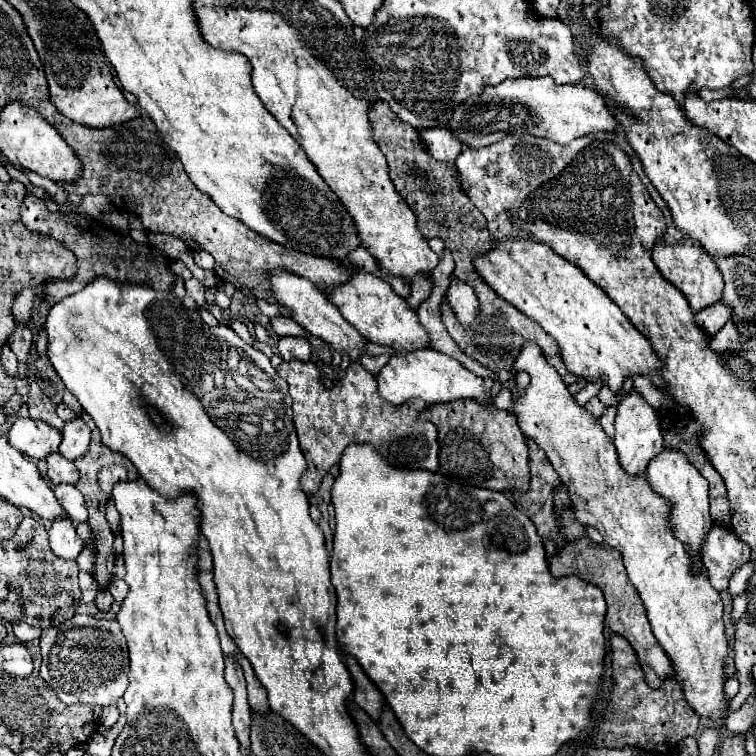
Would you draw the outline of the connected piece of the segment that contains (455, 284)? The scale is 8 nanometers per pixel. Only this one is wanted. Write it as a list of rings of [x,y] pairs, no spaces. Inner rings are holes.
[[[452,278],[450,286],[448,286],[448,294],[446,294],[450,306],[456,312],[456,318],[462,324],[470,324],[474,322],[476,314],[478,314],[478,304],[476,304],[476,294],[470,286],[466,286],[464,282]]]

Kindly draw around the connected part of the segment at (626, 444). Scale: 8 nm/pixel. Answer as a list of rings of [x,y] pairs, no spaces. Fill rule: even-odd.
[[[630,392],[618,404],[618,412],[616,412],[616,420],[614,420],[614,430],[616,430],[614,446],[618,450],[618,460],[620,460],[622,468],[630,476],[642,476],[646,472],[648,462],[656,454],[660,454],[660,448],[662,448],[660,418],[658,418],[656,410],[638,392]]]

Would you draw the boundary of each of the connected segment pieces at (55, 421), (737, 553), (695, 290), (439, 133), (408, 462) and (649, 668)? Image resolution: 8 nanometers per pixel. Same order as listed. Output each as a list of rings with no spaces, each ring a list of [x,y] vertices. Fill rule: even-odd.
[[[36,356],[28,360],[26,380],[30,386],[30,394],[28,394],[30,418],[42,420],[62,430],[64,422],[56,414],[56,406],[62,402],[64,384],[60,382],[60,376],[56,374],[56,370],[52,370],[46,356]]]
[[[714,524],[702,546],[704,568],[710,584],[722,592],[728,588],[728,580],[734,570],[750,560],[750,548],[734,534],[734,530]]]
[[[690,238],[684,244],[666,244],[664,240],[658,242],[654,246],[652,258],[654,258],[654,264],[660,270],[660,274],[668,282],[672,282],[678,290],[682,290],[682,294],[686,296],[686,300],[694,312],[700,312],[706,306],[720,302],[722,288],[724,288],[724,284],[720,284],[722,282],[720,272],[718,272],[716,264],[712,262],[712,258],[704,250],[700,250],[700,246],[696,242],[692,242]]]
[[[428,128],[420,132],[422,146],[430,152],[436,160],[454,162],[456,156],[462,152],[462,142],[446,128]]]
[[[290,360],[278,366],[278,374],[290,386],[294,426],[308,462],[306,472],[300,478],[304,492],[316,492],[320,480],[328,470],[338,464],[344,448],[352,442],[370,442],[376,450],[398,468],[424,468],[438,470],[438,440],[436,426],[420,418],[420,412],[428,406],[424,400],[410,400],[402,406],[384,402],[378,394],[376,378],[360,362],[350,362],[342,378],[324,380],[324,374],[314,362]]]
[[[594,544],[594,552],[586,552],[584,548],[584,558],[578,556],[582,550],[576,548],[570,548],[570,558],[560,558],[560,552],[556,554],[556,558],[550,558],[550,572],[552,576],[556,578],[562,578],[562,576],[578,576],[582,578],[584,582],[590,582],[590,584],[596,584],[602,592],[604,592],[604,598],[608,602],[608,612],[606,612],[606,624],[608,628],[614,632],[614,634],[620,634],[628,640],[628,644],[636,650],[636,656],[638,656],[638,662],[644,670],[644,678],[650,686],[654,688],[660,688],[664,684],[664,680],[668,678],[676,678],[674,674],[674,666],[672,662],[668,660],[668,654],[664,652],[664,648],[658,644],[658,640],[654,638],[652,630],[650,630],[650,622],[646,618],[646,610],[644,610],[644,604],[638,596],[638,590],[632,586],[630,578],[626,576],[626,568],[622,564],[622,556],[618,550],[614,550],[612,546],[598,546]]]

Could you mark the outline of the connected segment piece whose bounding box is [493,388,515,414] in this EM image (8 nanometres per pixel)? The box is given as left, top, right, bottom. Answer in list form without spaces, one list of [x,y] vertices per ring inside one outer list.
[[[505,388],[502,389],[498,393],[498,395],[493,399],[493,403],[497,408],[515,414],[513,402],[512,402],[512,396],[509,389],[505,389]]]

